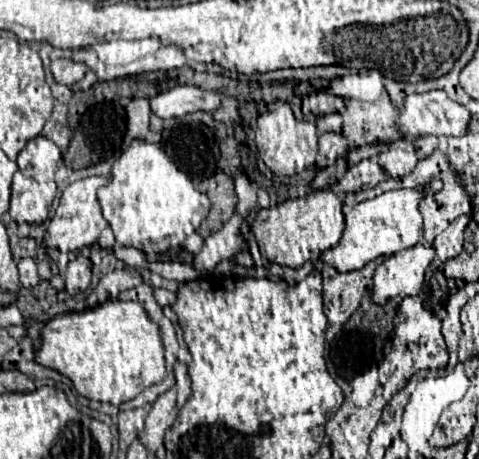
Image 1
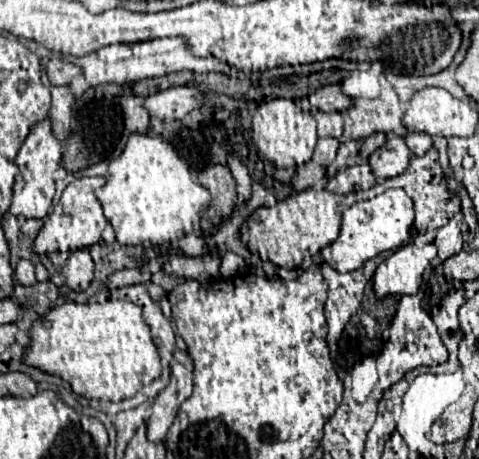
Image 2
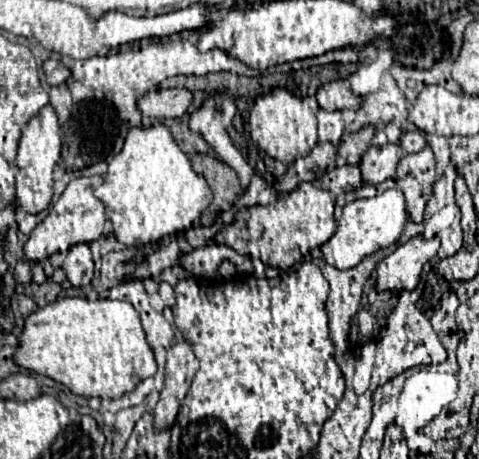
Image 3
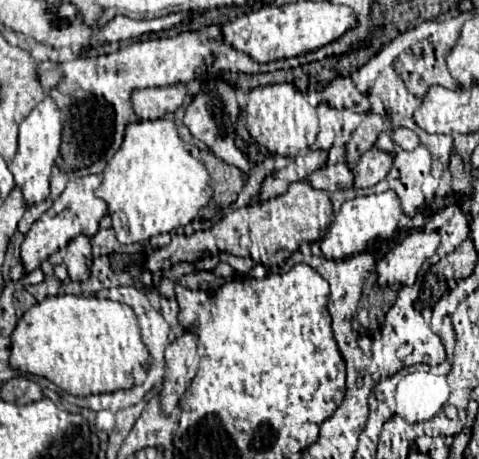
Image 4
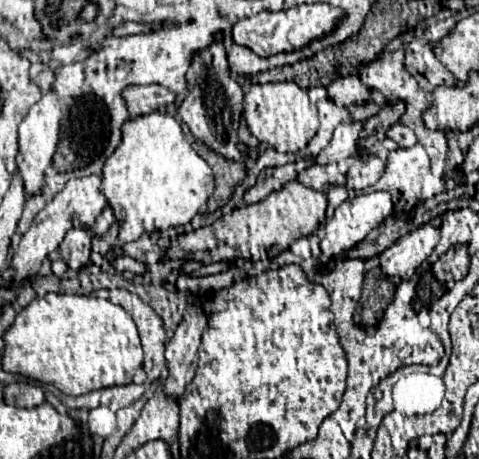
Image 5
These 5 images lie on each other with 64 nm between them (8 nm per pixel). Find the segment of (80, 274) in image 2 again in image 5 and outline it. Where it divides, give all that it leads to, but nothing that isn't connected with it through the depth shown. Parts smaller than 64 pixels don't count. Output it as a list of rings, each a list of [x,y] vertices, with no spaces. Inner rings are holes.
[[[72,228],[60,244],[60,254],[72,270],[82,270],[90,262],[92,234],[84,228]]]

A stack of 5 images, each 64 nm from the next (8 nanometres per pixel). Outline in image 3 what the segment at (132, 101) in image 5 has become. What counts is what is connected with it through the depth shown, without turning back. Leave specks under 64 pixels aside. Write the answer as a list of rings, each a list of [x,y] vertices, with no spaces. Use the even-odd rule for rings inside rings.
[[[166,88],[166,90],[152,90],[138,98],[138,108],[144,116],[150,116],[152,120],[174,120],[182,118],[194,96],[186,88]]]

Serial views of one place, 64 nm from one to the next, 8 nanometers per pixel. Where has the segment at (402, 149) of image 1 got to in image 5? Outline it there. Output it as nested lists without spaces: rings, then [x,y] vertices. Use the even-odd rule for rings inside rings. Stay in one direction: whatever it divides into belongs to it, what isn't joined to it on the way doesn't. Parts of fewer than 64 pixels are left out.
[[[364,154],[362,158],[354,160],[350,170],[346,172],[346,188],[354,188],[354,190],[370,188],[384,174],[384,164],[386,160],[382,160],[376,154]]]

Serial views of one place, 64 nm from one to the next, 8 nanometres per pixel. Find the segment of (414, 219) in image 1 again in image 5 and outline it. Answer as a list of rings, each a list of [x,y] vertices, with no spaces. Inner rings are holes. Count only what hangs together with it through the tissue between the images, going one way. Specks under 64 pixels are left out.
[[[372,192],[372,194],[362,194],[362,196],[356,196],[352,200],[346,200],[342,202],[332,220],[328,220],[324,224],[324,230],[326,230],[326,236],[322,238],[320,242],[320,248],[322,248],[322,254],[326,258],[336,258],[336,256],[342,256],[344,252],[352,250],[356,244],[360,244],[368,232],[372,232],[374,228],[378,228],[388,216],[394,216],[396,210],[394,210],[394,204],[392,204],[392,198],[388,196],[388,192]]]

